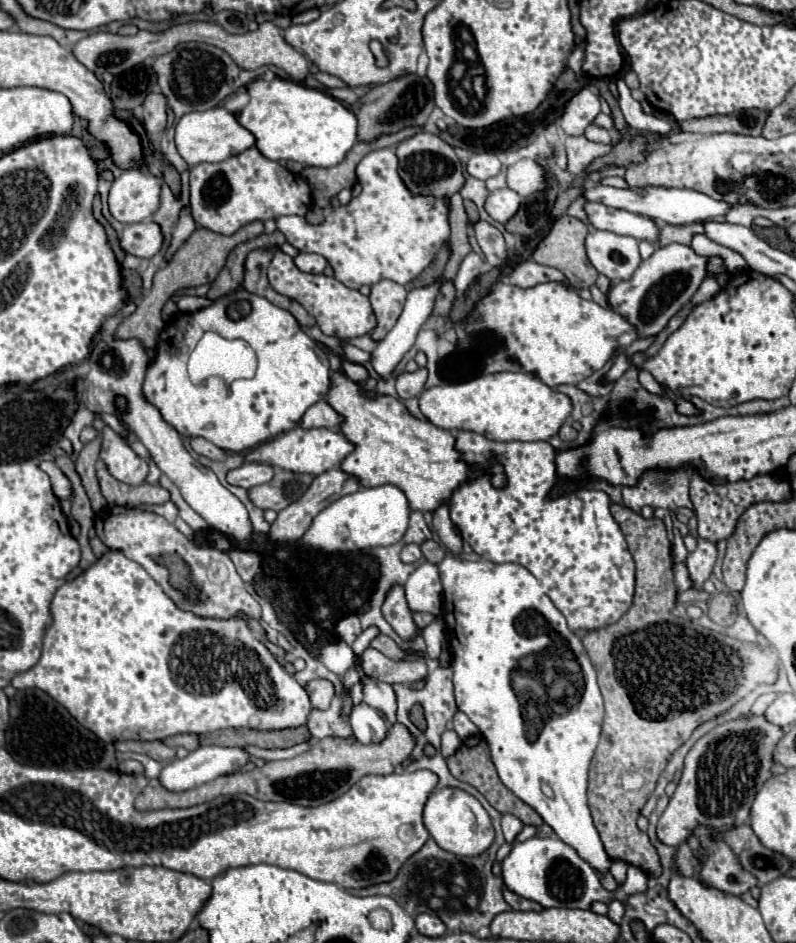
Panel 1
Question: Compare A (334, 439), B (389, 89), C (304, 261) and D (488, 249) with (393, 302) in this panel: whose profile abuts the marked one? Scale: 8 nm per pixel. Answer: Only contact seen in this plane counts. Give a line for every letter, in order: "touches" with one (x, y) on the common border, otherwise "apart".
A: apart
B: apart
C: apart
D: apart

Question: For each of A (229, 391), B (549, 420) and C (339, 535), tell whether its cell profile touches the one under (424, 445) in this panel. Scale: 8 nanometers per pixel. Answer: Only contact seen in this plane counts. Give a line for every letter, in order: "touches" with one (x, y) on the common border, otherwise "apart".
A: touches (328, 386)
B: touches (438, 426)
C: touches (393, 486)

